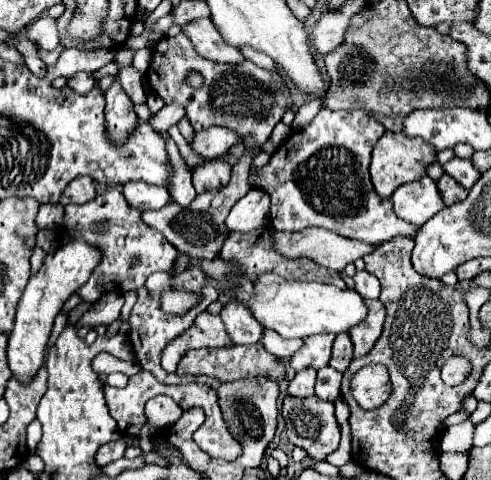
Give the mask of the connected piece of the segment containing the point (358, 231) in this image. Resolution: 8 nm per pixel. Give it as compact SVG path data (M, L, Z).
M321 107L305 129L295 131L279 145L265 167L251 169L251 187L271 195L273 227L277 231L323 227L371 245L379 245L397 235L409 235L413 239L419 227L411 227L411 223L399 219L391 209L391 201L381 201L369 179L371 151L383 133L383 125L365 111L331 111Z

